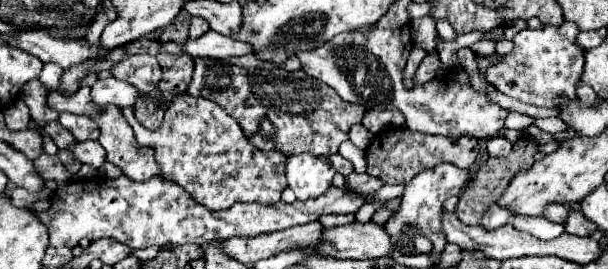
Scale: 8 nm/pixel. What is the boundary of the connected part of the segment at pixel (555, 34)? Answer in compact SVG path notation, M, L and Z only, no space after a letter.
M572 22L518 32L512 40L514 50L494 66L488 66L486 80L498 92L534 106L554 108L562 104L562 98L576 98L576 82L584 70L584 50L574 42L578 32L578 26Z

